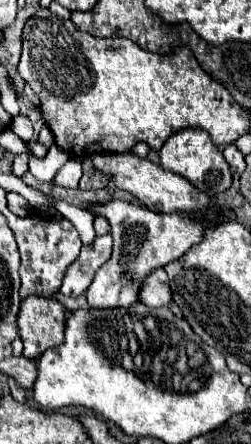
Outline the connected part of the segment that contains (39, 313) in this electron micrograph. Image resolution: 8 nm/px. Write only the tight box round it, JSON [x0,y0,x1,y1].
[18,296,66,360]

